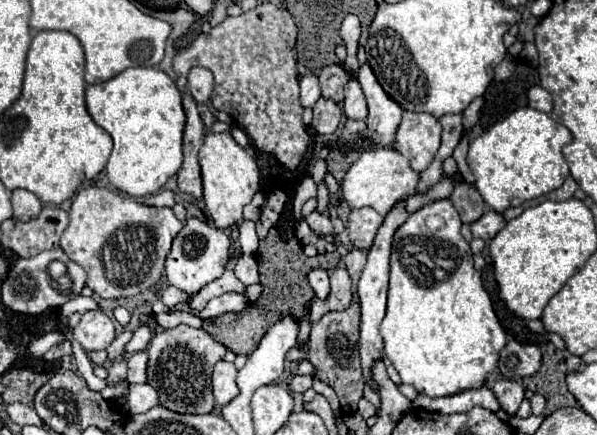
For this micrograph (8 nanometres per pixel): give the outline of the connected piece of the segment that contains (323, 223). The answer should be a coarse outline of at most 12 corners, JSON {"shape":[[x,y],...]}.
{"shape":[[315,211],[307,223],[315,233],[336,236],[327,215]]}

